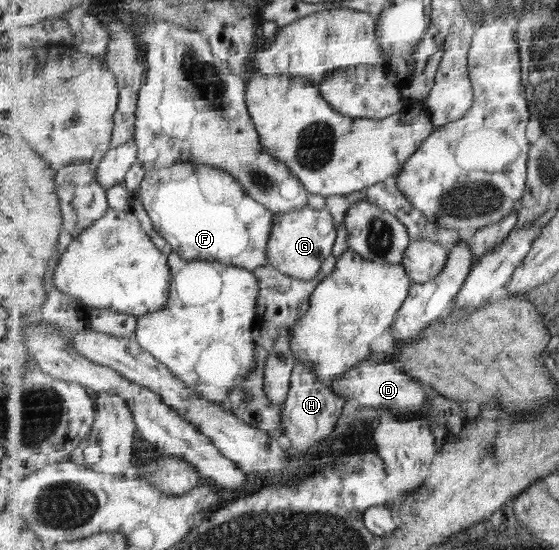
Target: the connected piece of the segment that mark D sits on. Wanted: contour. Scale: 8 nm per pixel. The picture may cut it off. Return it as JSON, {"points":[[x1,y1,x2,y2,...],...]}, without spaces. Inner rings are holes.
{"points":[[362,360,358,366,354,366,354,369,336,378,330,386,335,394,344,397,346,401,357,401,359,405,372,406,380,412,402,412,404,414,418,412,424,418,433,418,423,385,389,360,374,365,368,360]]}

